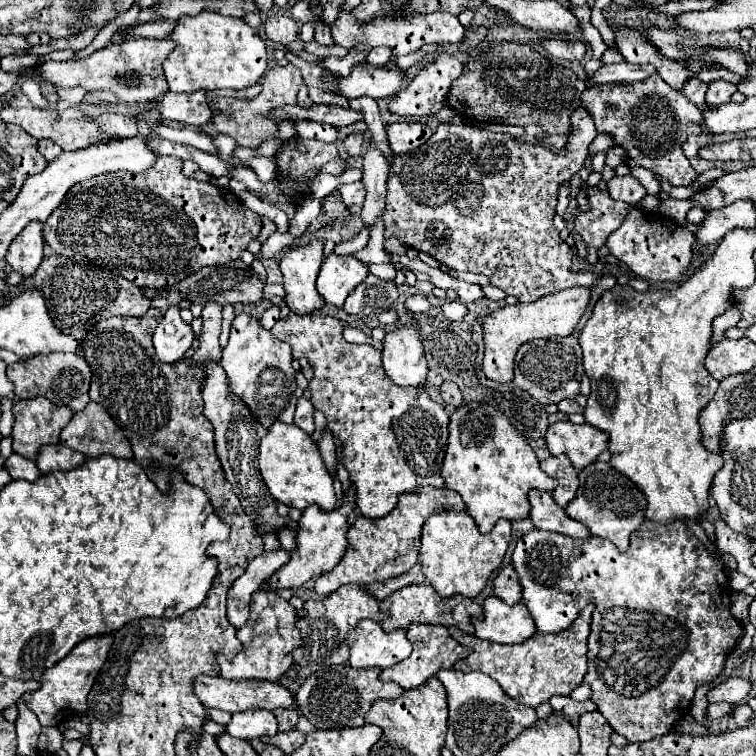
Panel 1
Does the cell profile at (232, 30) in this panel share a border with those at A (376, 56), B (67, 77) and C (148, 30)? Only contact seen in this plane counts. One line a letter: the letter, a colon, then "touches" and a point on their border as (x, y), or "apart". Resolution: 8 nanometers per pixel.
A: apart
B: touches (165, 60)
C: touches (173, 30)

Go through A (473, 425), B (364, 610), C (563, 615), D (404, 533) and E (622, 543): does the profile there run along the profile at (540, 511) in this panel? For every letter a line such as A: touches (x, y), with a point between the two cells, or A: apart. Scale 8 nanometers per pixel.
A: touches (528, 497)
B: apart
C: touches (563, 534)
D: apart
E: touches (578, 521)

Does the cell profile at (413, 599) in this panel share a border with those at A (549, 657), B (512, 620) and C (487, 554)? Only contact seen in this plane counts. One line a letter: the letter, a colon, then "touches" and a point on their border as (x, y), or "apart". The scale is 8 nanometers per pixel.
A: touches (461, 630)
B: touches (478, 619)
C: touches (449, 596)

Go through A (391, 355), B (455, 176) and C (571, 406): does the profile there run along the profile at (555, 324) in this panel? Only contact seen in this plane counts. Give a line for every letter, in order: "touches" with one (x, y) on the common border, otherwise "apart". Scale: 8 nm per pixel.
A: apart
B: touches (554, 292)
C: apart

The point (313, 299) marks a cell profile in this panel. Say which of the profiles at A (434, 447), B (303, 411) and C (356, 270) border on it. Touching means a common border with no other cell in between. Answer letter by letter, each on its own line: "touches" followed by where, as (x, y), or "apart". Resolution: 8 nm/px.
A: touches (303, 315)
B: apart
C: touches (315, 283)

